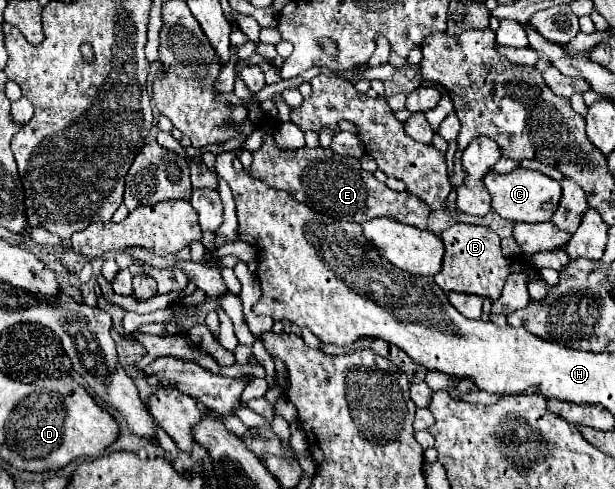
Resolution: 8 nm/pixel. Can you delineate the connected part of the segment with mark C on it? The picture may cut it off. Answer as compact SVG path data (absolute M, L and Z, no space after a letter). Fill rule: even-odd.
M514 169L506 175L500 175L496 171L490 171L484 177L484 183L488 187L488 191L492 193L492 209L506 221L512 223L542 223L542 221L550 221L554 211L558 209L558 201L562 195L562 187L558 181L548 179L546 175L532 171L532 169Z

